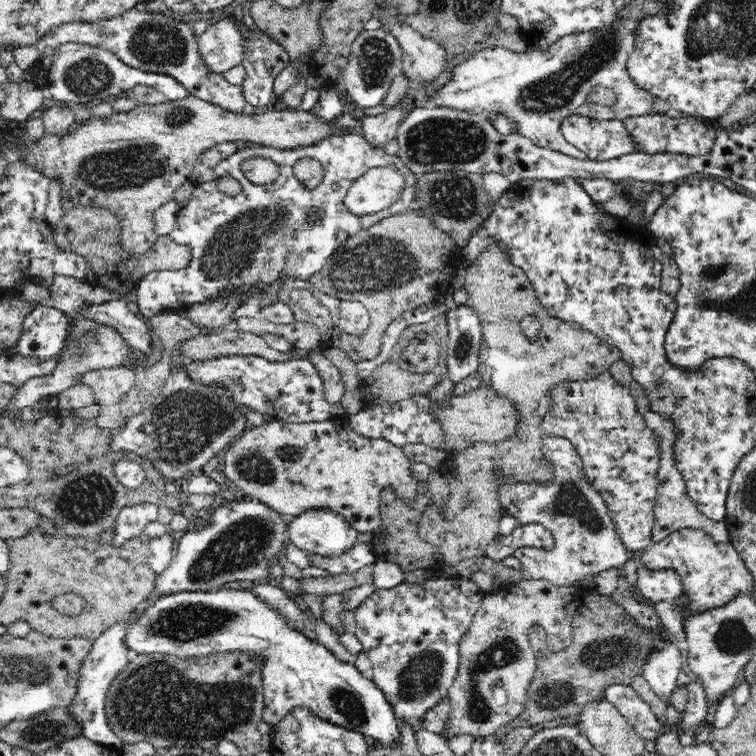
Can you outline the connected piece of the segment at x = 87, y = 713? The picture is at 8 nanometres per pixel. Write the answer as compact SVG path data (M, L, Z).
M125 624L110 627L92 641L93 646L87 652L77 671L76 693L66 707L67 714L79 727L78 734L99 745L109 746L114 749L117 749L117 745L120 744L120 739L114 737L110 726L107 724L104 704L112 680L118 675L120 669L124 668L129 662L127 660L129 650L125 648L124 641L122 641L124 632L126 632Z

